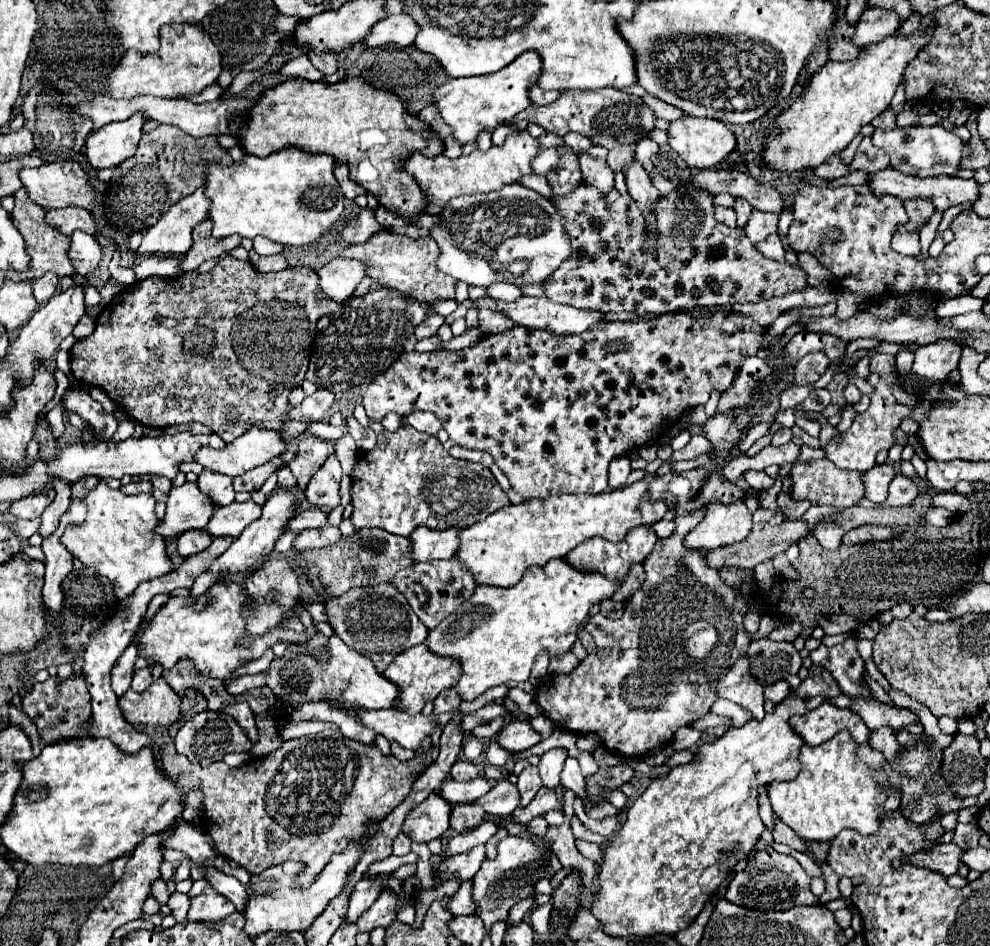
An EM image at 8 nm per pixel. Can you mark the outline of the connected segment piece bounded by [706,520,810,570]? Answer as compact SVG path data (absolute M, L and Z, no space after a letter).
M784 520L782 524L754 524L750 534L742 540L742 542L734 542L734 544L728 544L728 546L720 546L718 550L710 550L706 554L706 560L708 560L708 566L714 568L714 570L720 570L722 566L738 566L738 568L754 568L756 564L764 562L764 560L770 560L774 558L776 554L784 552L792 542L798 542L802 536L806 536L810 532L810 526L796 520L796 522L790 522L790 520Z

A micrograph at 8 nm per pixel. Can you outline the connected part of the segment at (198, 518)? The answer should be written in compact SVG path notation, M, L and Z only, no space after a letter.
M186 482L168 492L166 500L166 514L158 522L156 534L164 538L176 538L188 530L202 530L210 520L214 506L210 500L198 490L198 484Z

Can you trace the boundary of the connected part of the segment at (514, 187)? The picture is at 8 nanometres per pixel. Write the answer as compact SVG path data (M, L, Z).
M506 184L488 194L452 198L438 214L440 224L430 228L430 238L440 246L438 270L472 286L510 282L516 286L538 284L548 278L570 254L562 218L548 198L520 184Z

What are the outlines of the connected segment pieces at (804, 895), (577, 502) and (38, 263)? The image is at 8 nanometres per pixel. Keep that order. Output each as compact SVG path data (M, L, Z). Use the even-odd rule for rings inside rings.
M762 848L754 852L754 860L748 862L746 868L742 872L736 872L730 880L724 898L738 906L754 910L790 910L796 904L818 904L818 898L810 892L810 878L796 862L796 858L774 852L772 848Z
M644 476L640 482L626 486L624 490L602 492L596 496L562 494L544 500L530 498L520 504L504 506L482 522L460 530L460 548L454 558L474 576L476 584L498 588L514 586L528 566L542 566L552 558L564 558L586 538L600 536L610 542L620 542L632 528L640 524L652 526L662 520L666 516L666 504L646 500L650 480L654 480L654 476Z
M18 190L16 194L14 194L14 200L16 200L16 206L14 206L14 210L12 210L12 222L14 222L14 226L20 230L20 234L24 236L24 240L26 240L26 252L28 252L28 256L30 256L30 272L22 272L22 274L18 274L18 272L14 272L14 270L8 270L6 272L6 278L10 278L10 280L14 280L14 282L22 282L22 280L36 280L36 278L40 278L44 272L56 272L60 278L62 276L72 276L74 274L74 268L72 268L72 264L70 264L70 258L66 256L66 250L70 248L68 244L68 236L64 236L64 234L56 234L56 230L50 230L50 226L46 226L46 222L44 222L44 214L46 214L46 210L42 210L42 206L34 206L32 202L30 202L30 198L26 198L26 192L24 190Z

